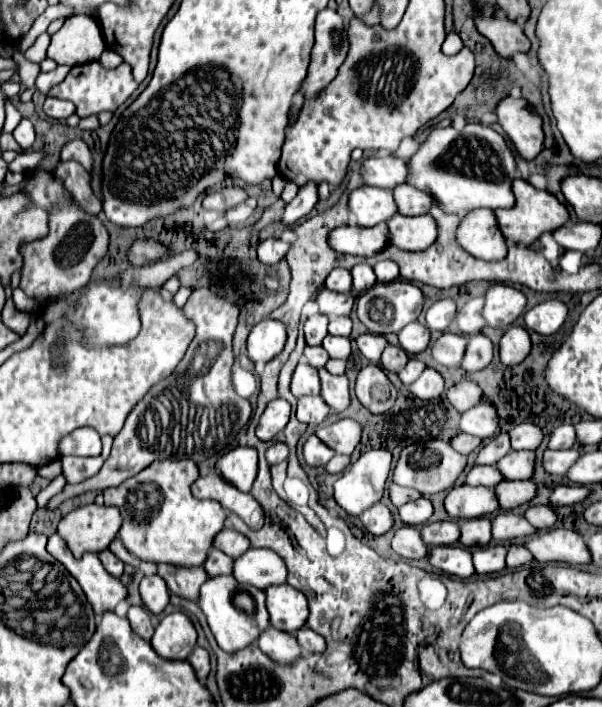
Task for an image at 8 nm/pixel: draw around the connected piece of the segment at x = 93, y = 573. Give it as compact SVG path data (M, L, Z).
M58 533L50 535L48 553L56 557L80 583L96 617L104 611L114 611L114 607L126 597L126 587L104 569L96 553L84 553L82 559L76 559Z

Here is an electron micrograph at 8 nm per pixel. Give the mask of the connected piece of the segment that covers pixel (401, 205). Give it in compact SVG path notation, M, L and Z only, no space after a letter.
M410 183L394 187L394 201L398 205L398 213L402 215L424 215L428 211L428 205L432 205L432 197L420 193Z

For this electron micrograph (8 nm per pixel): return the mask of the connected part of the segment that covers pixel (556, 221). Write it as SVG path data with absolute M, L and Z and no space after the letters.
M516 179L512 183L512 193L516 195L516 205L510 207L510 209L496 209L494 211L494 215L498 219L498 227L500 227L502 235L508 241L512 241L512 243L522 241L524 245L532 245L542 233L554 231L554 229L558 229L560 225L564 225L568 221L566 207L552 193L540 191L524 179Z

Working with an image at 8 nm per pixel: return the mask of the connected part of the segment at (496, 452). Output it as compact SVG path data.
M500 433L480 447L480 451L476 455L476 465L496 465L496 461L502 459L508 451L510 451L508 435Z

